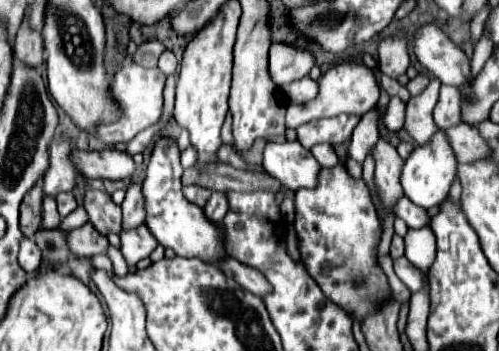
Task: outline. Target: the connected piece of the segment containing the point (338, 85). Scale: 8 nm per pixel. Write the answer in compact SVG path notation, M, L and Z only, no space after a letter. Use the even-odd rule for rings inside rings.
M360 62L334 64L332 68L328 68L322 74L318 84L320 84L320 90L318 90L318 96L314 100L310 100L306 104L290 104L286 108L286 126L288 128L298 128L310 120L320 120L320 118L338 116L338 114L362 116L378 102L378 96L380 96L380 84L378 84L374 70L366 68Z

